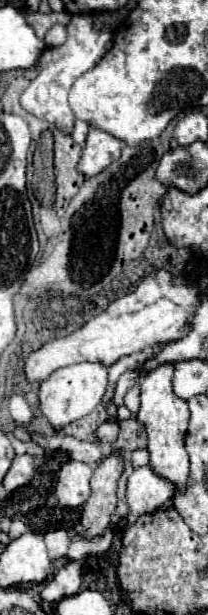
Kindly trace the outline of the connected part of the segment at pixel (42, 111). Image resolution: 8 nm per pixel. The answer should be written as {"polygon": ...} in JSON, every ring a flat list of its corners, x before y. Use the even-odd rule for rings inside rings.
{"polygon":[[71,16,65,44,45,48,45,52,39,56,39,74,29,82,29,86,21,94,21,106,33,116,55,124,57,128,61,128,61,132,71,134,75,116,67,102,69,88,79,76,83,76,105,56,105,52,111,48,111,40,113,40,111,32,97,32,93,28,93,16]]}

